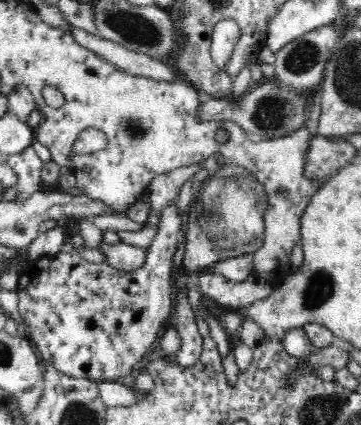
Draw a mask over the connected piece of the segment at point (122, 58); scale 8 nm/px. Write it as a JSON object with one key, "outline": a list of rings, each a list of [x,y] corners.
{"outline":[[[73,28],[71,32],[79,45],[95,52],[123,72],[135,77],[145,77],[157,83],[161,81],[181,83],[177,73],[167,68],[165,62],[152,59],[145,54],[134,53],[117,42],[103,39],[96,34],[89,34],[79,28]]]}

